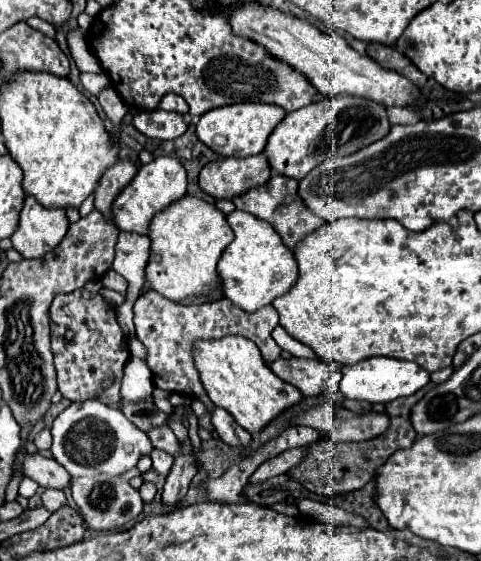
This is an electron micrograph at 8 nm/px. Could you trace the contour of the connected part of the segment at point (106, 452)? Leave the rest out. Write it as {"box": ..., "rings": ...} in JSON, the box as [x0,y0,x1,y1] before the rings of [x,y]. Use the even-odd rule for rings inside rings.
{"box":[52,399,152,475],"rings":[[[88,399],[84,403],[72,403],[64,409],[52,423],[52,455],[54,459],[72,475],[92,475],[92,473],[110,473],[122,475],[128,469],[136,467],[142,453],[150,455],[152,443],[146,433],[142,433],[134,423],[124,419],[120,409],[108,407],[98,399]]]}

